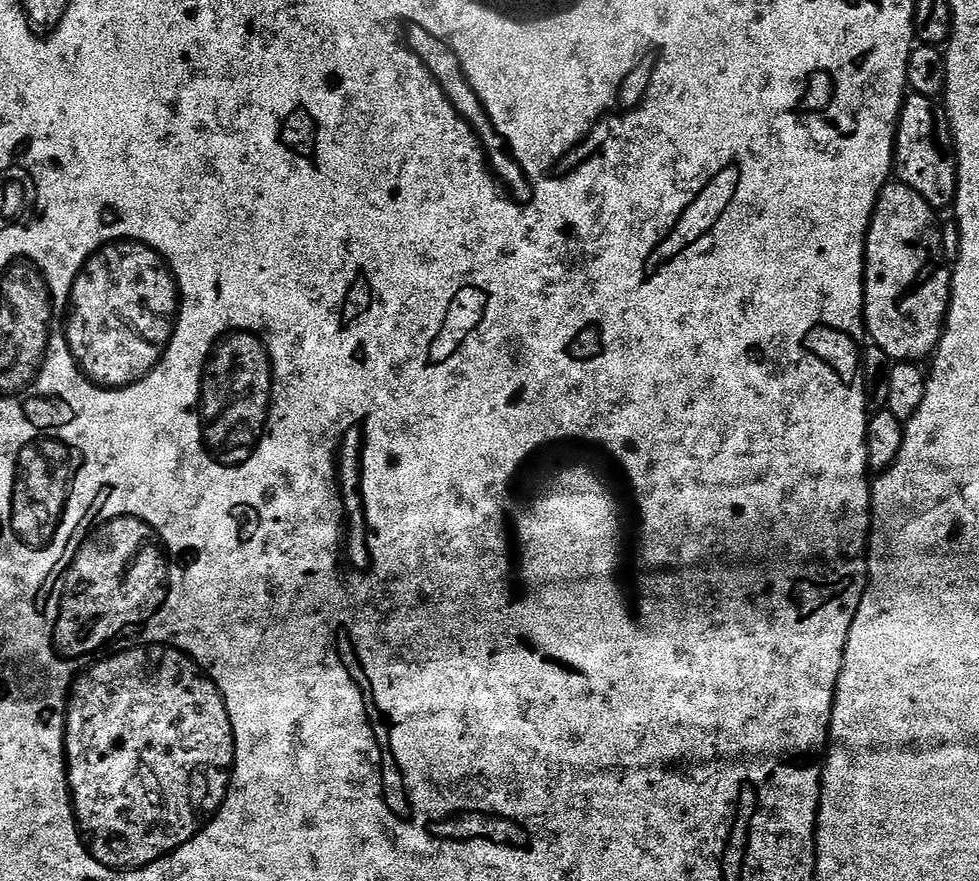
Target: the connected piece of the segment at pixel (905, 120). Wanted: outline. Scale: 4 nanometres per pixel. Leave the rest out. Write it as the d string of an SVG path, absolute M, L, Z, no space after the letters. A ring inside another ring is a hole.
M908 94L904 97L904 105L900 107L900 121L896 124L896 159L894 161L894 176L897 181L913 188L931 208L943 210L951 209L956 203L956 187L958 174L956 173L956 154L951 143L944 144L940 132L936 129L936 112L932 109L933 101L926 96Z

